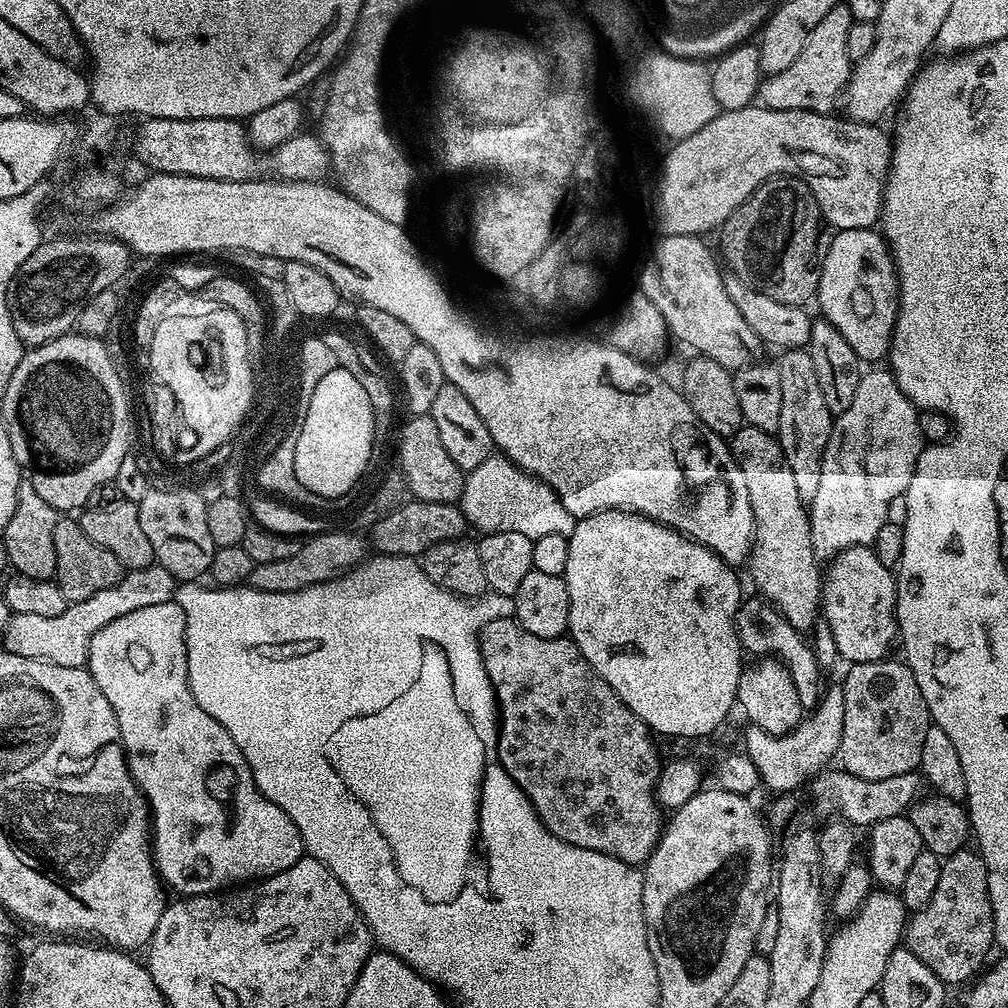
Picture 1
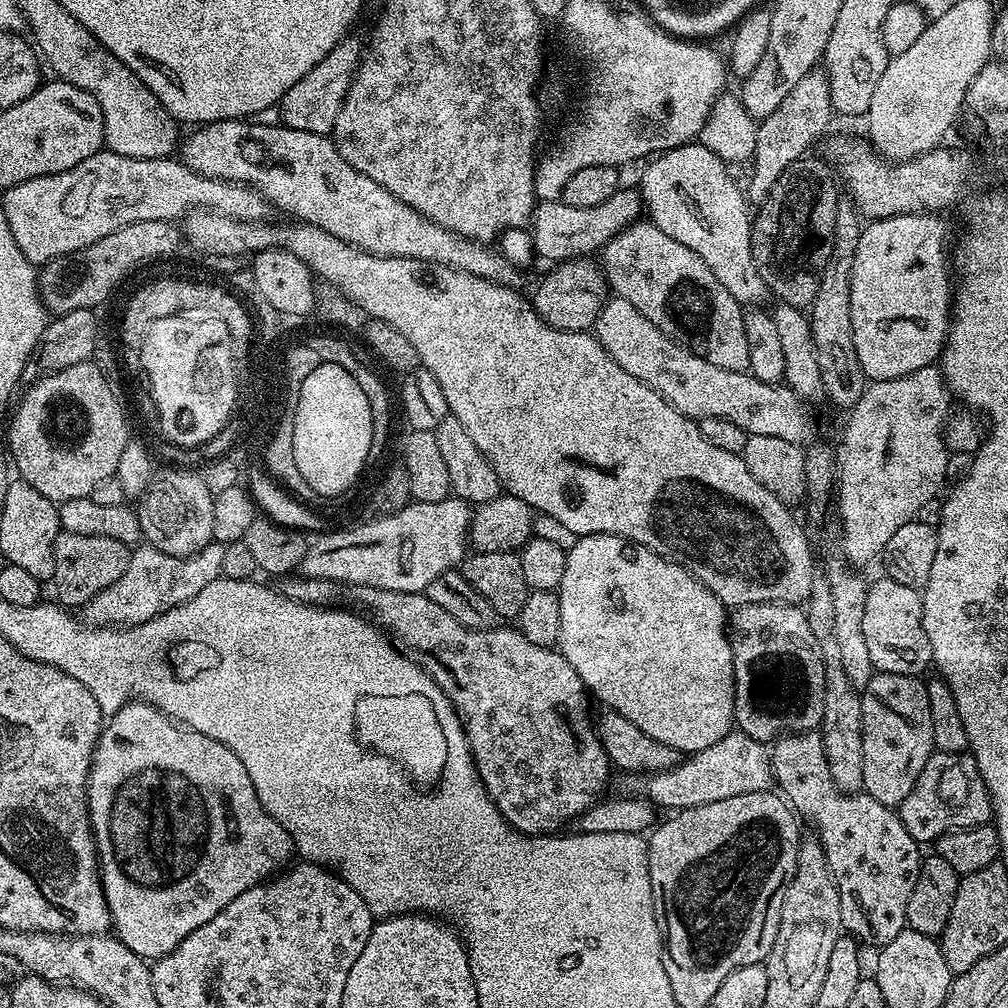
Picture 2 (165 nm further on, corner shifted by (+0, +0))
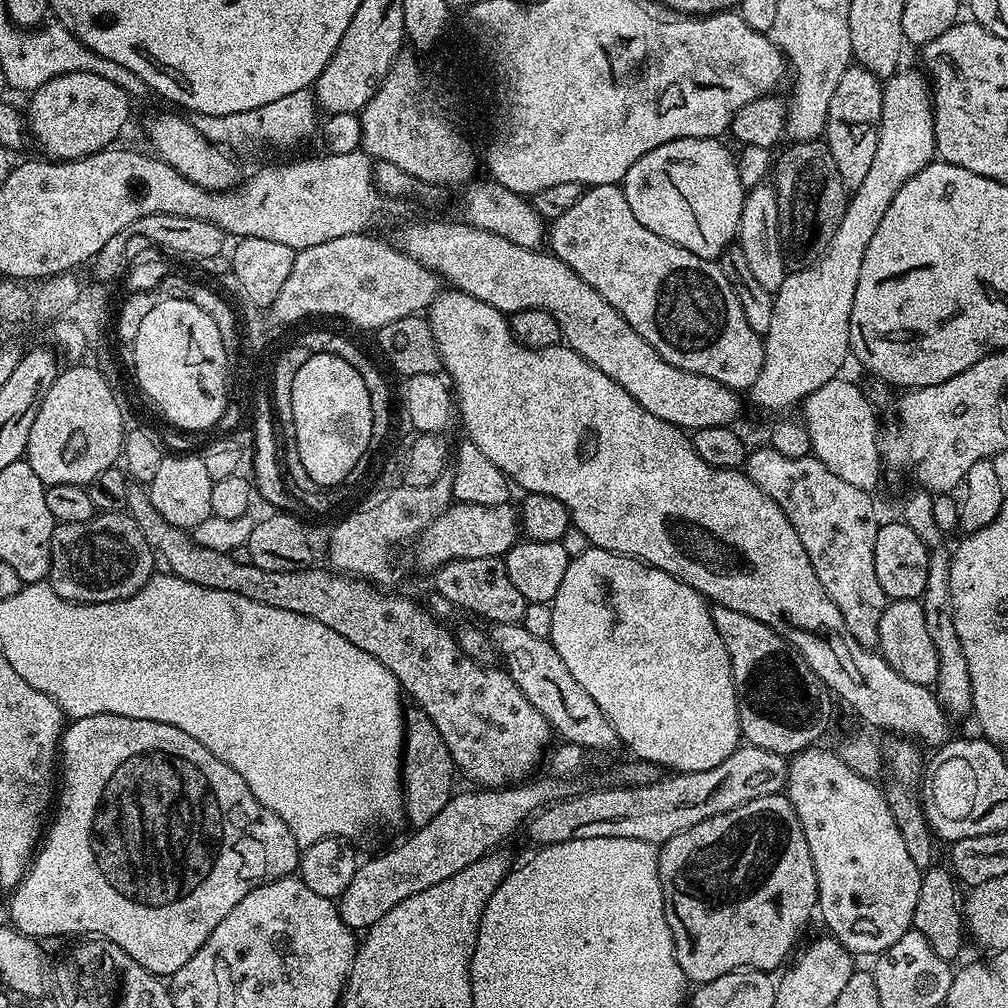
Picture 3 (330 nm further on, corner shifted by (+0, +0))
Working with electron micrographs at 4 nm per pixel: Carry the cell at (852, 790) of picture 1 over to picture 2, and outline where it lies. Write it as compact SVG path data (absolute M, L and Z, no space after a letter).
M933 751L926 766L922 766L922 774L918 774L914 790L910 790L910 794L906 794L900 803L898 815L902 826L906 826L908 833L921 846L931 845L947 832L992 824L990 790L978 770L976 757L968 752Z

